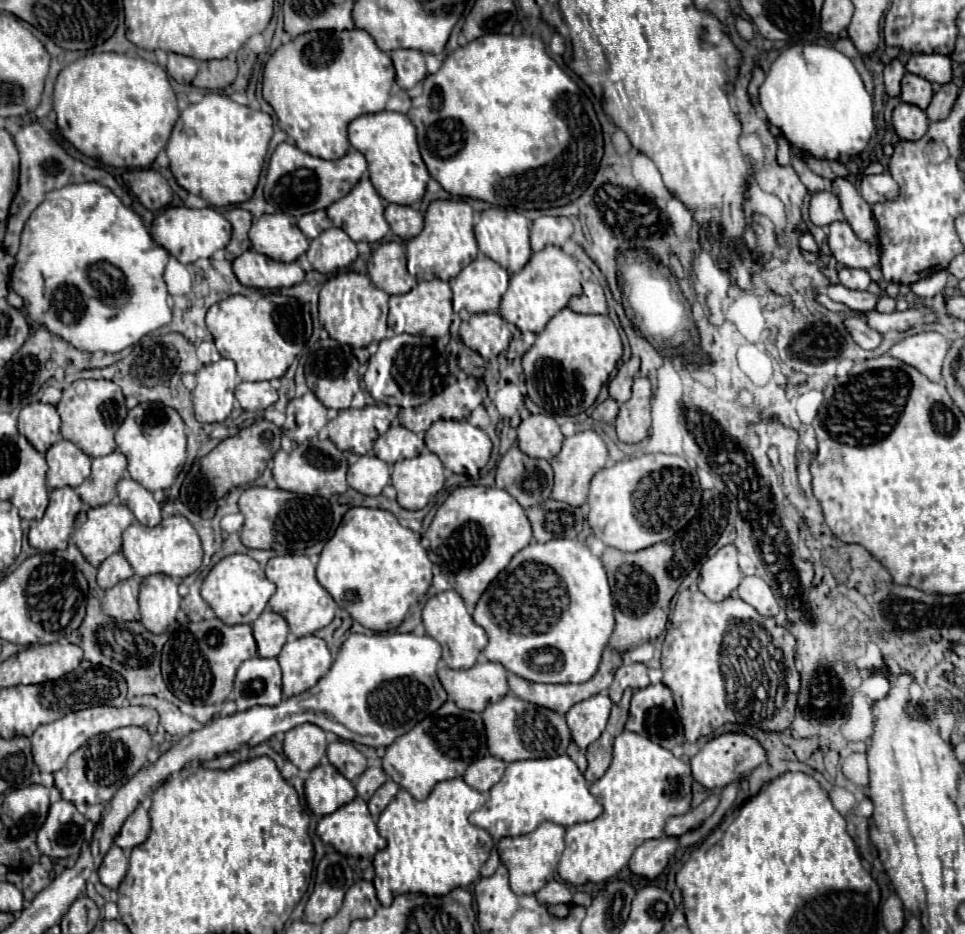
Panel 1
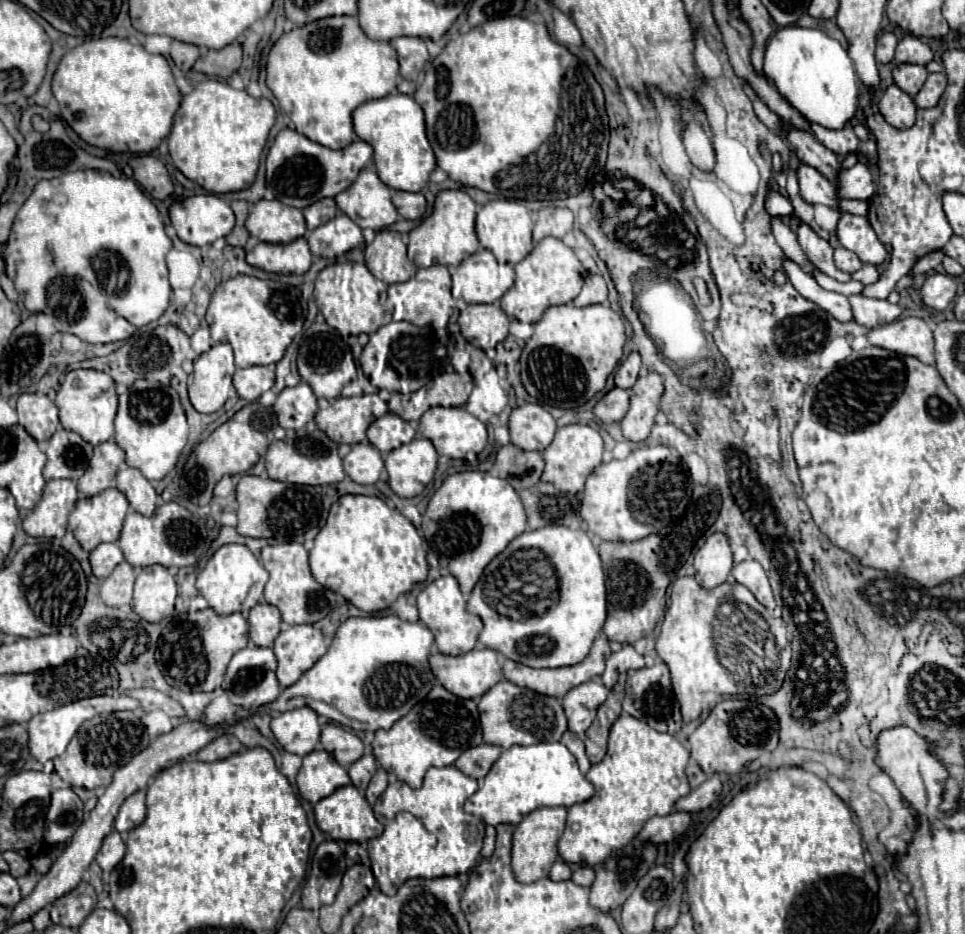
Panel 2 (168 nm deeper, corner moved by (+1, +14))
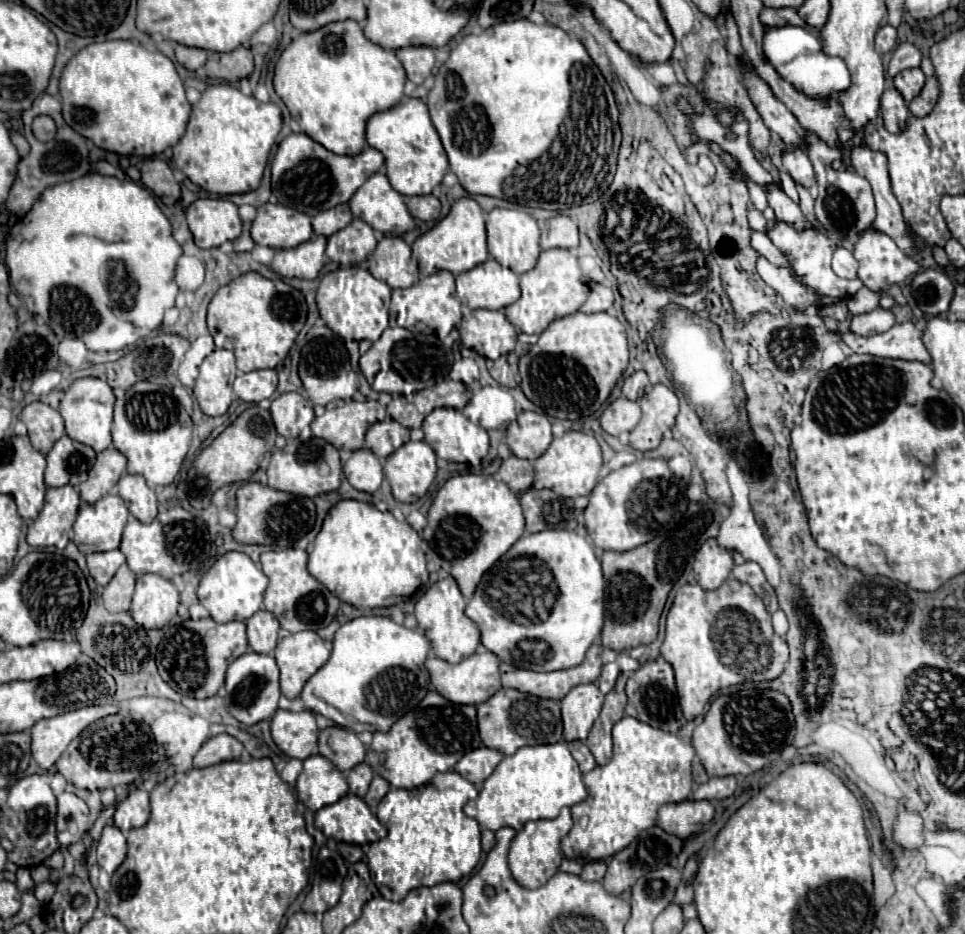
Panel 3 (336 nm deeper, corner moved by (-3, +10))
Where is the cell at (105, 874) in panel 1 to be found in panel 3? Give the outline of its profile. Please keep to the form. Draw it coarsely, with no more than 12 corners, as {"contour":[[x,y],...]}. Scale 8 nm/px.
{"contour":[[108,825],[96,847],[98,865],[110,875],[126,859],[126,837]]}

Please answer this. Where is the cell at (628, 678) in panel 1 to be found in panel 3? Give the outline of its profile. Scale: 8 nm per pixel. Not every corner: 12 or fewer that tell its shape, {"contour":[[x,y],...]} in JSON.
{"contour":[[618,663],[602,667],[598,687],[602,693],[610,693],[620,673]]}

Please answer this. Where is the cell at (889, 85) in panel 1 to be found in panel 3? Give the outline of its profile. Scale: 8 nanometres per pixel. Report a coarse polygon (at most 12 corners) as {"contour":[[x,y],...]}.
{"contour":[[890,25],[876,33],[876,51],[886,55],[896,45],[898,33]]}

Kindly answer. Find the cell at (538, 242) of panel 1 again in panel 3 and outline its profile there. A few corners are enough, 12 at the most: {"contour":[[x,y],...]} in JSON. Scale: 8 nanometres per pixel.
{"contour":[[568,215],[540,223],[540,247],[578,247],[578,227]]}

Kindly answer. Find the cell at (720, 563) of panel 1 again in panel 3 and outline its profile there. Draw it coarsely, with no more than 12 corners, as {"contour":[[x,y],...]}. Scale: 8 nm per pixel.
{"contour":[[716,539],[696,553],[696,581],[706,591],[728,579],[734,559]]}

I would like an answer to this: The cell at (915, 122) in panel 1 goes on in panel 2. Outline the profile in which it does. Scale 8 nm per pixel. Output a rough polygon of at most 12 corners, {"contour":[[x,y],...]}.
{"contour":[[896,85],[884,91],[878,107],[896,129],[916,121],[914,99]]}

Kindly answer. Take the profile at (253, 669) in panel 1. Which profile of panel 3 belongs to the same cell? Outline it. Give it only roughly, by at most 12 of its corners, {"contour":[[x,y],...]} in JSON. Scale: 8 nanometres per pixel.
{"contour":[[248,651],[226,671],[228,711],[244,725],[278,709],[278,665]]}

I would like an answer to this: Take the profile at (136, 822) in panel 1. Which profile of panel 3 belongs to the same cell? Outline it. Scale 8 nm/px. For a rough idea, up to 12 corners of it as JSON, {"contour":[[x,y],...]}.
{"contour":[[136,789],[114,813],[122,833],[142,827],[150,817],[148,793]]}

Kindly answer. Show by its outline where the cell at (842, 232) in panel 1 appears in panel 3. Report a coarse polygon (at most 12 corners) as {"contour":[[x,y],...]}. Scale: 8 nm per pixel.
{"contour":[[860,233],[864,285],[882,293],[920,271],[886,233]]}

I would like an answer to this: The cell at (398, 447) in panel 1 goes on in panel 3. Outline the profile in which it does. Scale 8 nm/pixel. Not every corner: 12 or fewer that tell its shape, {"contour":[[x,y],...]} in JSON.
{"contour":[[390,417],[366,433],[366,447],[386,459],[408,441],[410,431]]}

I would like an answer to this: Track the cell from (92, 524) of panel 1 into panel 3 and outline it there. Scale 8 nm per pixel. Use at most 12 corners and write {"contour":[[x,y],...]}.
{"contour":[[118,495],[82,503],[74,543],[118,549],[130,511]]}

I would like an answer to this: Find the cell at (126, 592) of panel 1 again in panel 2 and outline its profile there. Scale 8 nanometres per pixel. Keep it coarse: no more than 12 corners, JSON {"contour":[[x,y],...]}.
{"contour":[[122,561],[100,585],[108,607],[132,605],[134,569]]}

